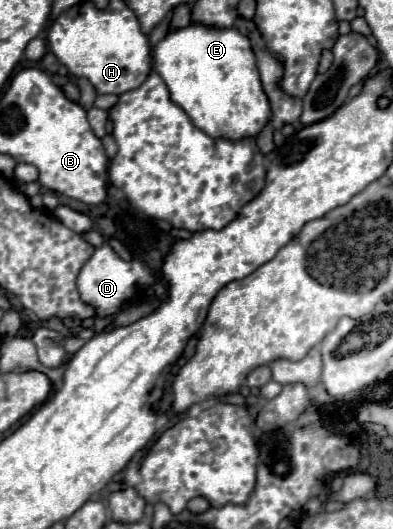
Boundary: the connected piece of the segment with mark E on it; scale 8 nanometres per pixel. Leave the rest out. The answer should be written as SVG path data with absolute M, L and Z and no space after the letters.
M191 22L185 28L171 28L165 34L165 38L159 40L155 46L155 70L165 80L171 100L177 106L181 106L191 118L191 122L209 136L227 136L231 140L239 140L243 136L257 136L259 128L263 128L263 124L267 124L271 116L269 100L263 92L259 72L255 66L251 42L235 26L213 28L199 22Z

